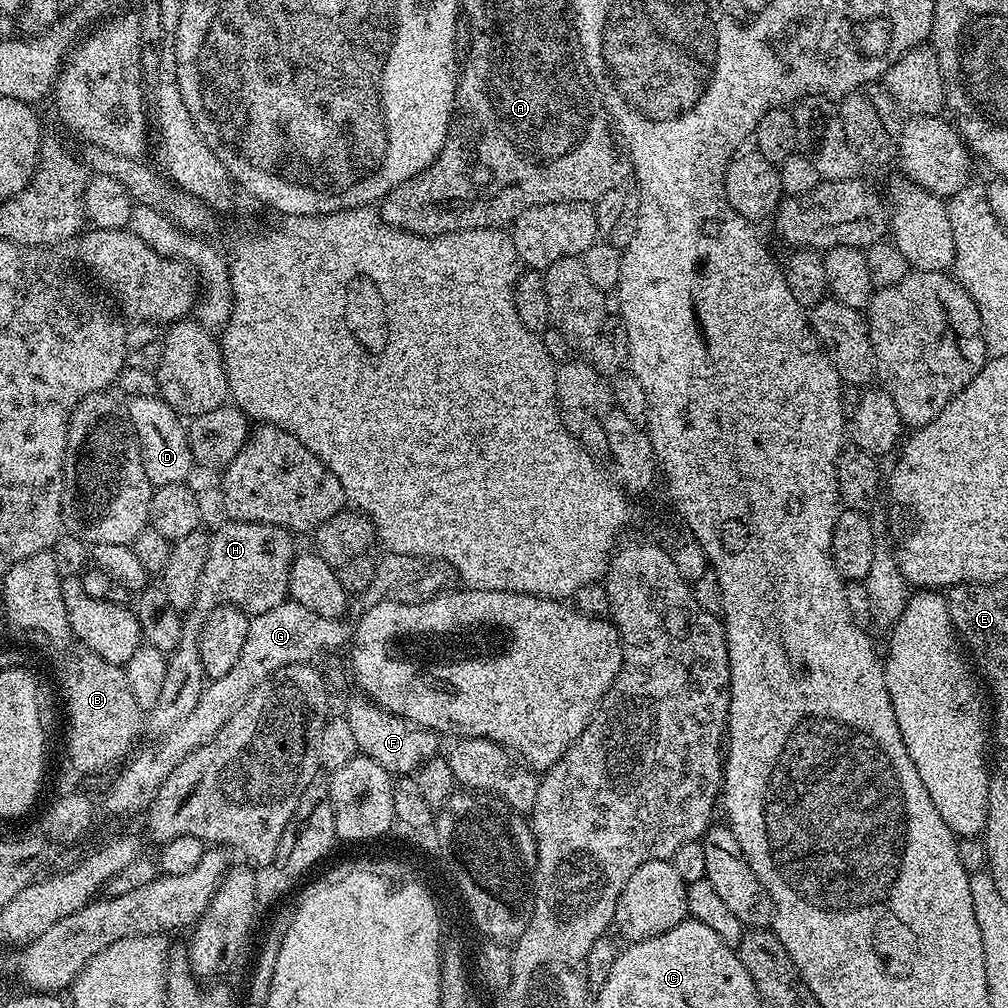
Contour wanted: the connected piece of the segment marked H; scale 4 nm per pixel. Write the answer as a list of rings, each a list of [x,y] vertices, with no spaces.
[[[227,521],[209,537],[206,563],[194,602],[184,616],[182,639],[169,653],[161,693],[142,720],[145,733],[159,738],[168,733],[198,704],[206,683],[202,670],[200,632],[209,614],[219,607],[240,608],[253,616],[274,609],[288,598],[289,570],[294,549],[289,529],[277,524]]]

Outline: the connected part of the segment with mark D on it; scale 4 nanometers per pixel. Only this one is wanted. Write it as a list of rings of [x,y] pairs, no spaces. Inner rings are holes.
[[[159,396],[154,398],[134,398],[126,404],[128,417],[132,420],[132,428],[136,431],[136,441],[140,443],[140,457],[142,458],[142,470],[146,470],[146,478],[157,488],[170,486],[171,484],[183,484],[194,471],[192,455],[190,454],[190,442],[185,421],[173,410],[165,400]]]

